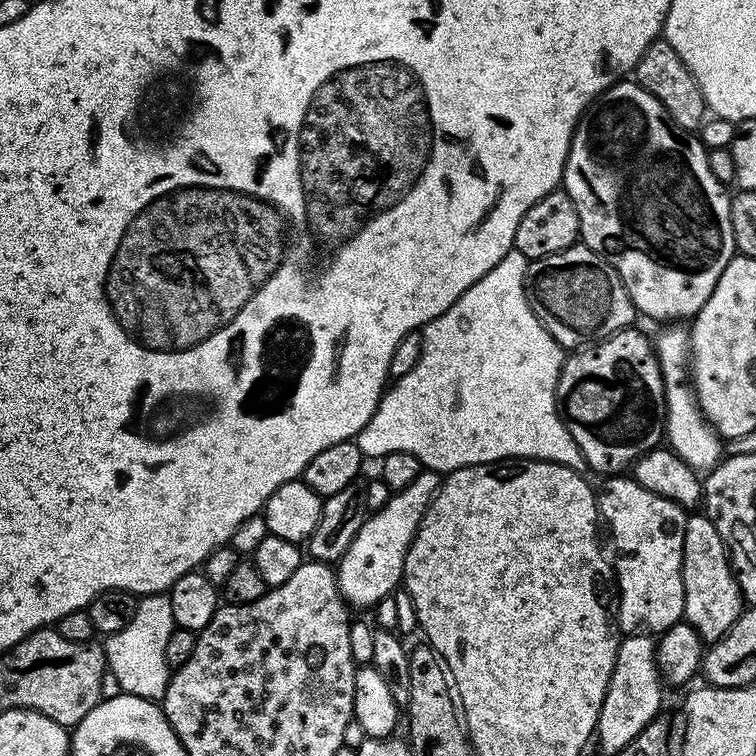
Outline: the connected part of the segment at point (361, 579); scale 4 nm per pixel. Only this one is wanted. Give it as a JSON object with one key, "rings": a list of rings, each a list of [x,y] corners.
{"rings":[[[421,470],[410,486],[400,492],[392,492],[382,510],[364,519],[362,530],[358,530],[354,542],[350,542],[350,550],[346,550],[336,568],[340,595],[353,609],[371,609],[382,598],[393,595],[401,587],[406,554],[441,483],[441,473]]]}

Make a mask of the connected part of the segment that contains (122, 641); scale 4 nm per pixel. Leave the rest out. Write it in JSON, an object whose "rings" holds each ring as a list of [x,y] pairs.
{"rings":[[[166,594],[141,596],[137,599],[130,626],[103,641],[104,663],[107,671],[118,678],[123,695],[153,702],[163,701],[170,675],[170,669],[166,666],[166,642],[176,628],[174,610],[170,610],[170,598]]]}

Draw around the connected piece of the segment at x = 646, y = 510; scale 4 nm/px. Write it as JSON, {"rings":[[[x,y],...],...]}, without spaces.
{"rings":[[[616,474],[605,482],[601,488],[598,488],[598,512],[604,520],[608,523],[608,528],[612,531],[612,540],[616,543],[616,548],[620,551],[620,557],[616,560],[616,584],[620,587],[620,616],[618,612],[618,628],[624,634],[659,634],[665,632],[670,626],[681,623],[684,615],[684,587],[682,586],[682,546],[684,545],[684,522],[686,519],[685,509],[680,505],[674,503],[672,500],[662,498],[658,494],[654,494],[650,490],[646,490],[639,484],[635,478],[629,478],[627,475]]]}

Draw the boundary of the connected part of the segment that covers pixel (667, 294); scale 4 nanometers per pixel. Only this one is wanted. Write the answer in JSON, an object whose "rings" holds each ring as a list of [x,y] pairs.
{"rings":[[[635,82],[614,84],[589,104],[588,111],[581,116],[580,123],[576,126],[576,133],[572,135],[572,145],[564,167],[562,188],[570,194],[574,202],[574,210],[578,210],[580,240],[616,271],[618,278],[624,283],[626,294],[631,298],[632,305],[641,317],[649,316],[652,320],[664,320],[660,322],[684,322],[695,317],[696,312],[702,310],[702,306],[706,306],[706,298],[714,294],[714,286],[718,286],[718,278],[722,278],[722,270],[726,270],[733,256],[737,255],[734,246],[734,230],[730,226],[732,198],[729,189],[720,184],[718,178],[714,178],[714,173],[710,171],[708,149],[693,133],[679,128],[668,117],[668,111],[664,109],[662,102],[658,102],[658,98],[654,98],[654,94],[650,94],[641,84]]]}

